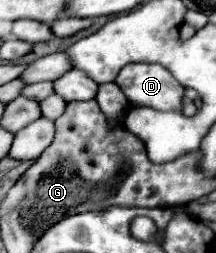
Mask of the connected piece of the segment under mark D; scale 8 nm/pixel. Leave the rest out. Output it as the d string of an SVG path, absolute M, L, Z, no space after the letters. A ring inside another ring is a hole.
M126 65L114 83L122 89L132 107L182 111L184 87L162 65Z

